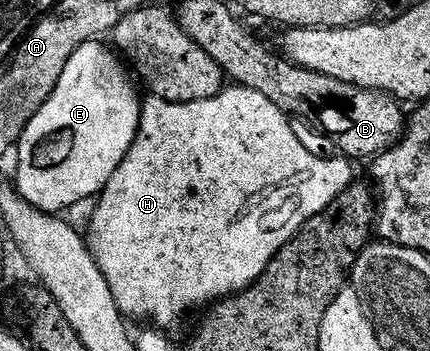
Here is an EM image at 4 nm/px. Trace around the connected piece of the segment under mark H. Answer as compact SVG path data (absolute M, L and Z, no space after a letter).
M239 84L225 85L217 94L209 98L199 98L198 100L190 100L189 102L168 102L165 98L157 98L155 96L148 96L141 101L140 104L140 122L137 124L136 135L133 142L129 146L129 150L122 156L121 162L114 172L110 173L110 178L106 180L104 187L96 194L94 203L96 207L92 210L92 219L88 222L87 233L90 235L90 249L96 258L100 271L106 276L107 286L111 290L111 295L115 300L116 306L119 308L121 315L130 318L130 315L142 316L148 318L162 326L168 326L178 321L186 312L196 308L199 304L205 305L215 301L217 298L225 298L231 294L235 294L237 290L246 287L261 274L262 268L273 258L274 252L278 250L301 227L301 224L314 216L318 212L322 212L322 208L326 208L326 204L330 204L330 200L334 200L334 196L338 196L338 192L342 192L348 187L349 182L353 181L354 174L352 174L353 163L347 157L335 156L336 158L319 158L316 154L311 154L306 147L300 142L292 142L292 134L288 130L284 130L284 121L286 115L284 111L279 110L274 104L270 104L270 100L266 100L266 96L262 96L262 92L252 90L248 86Z

